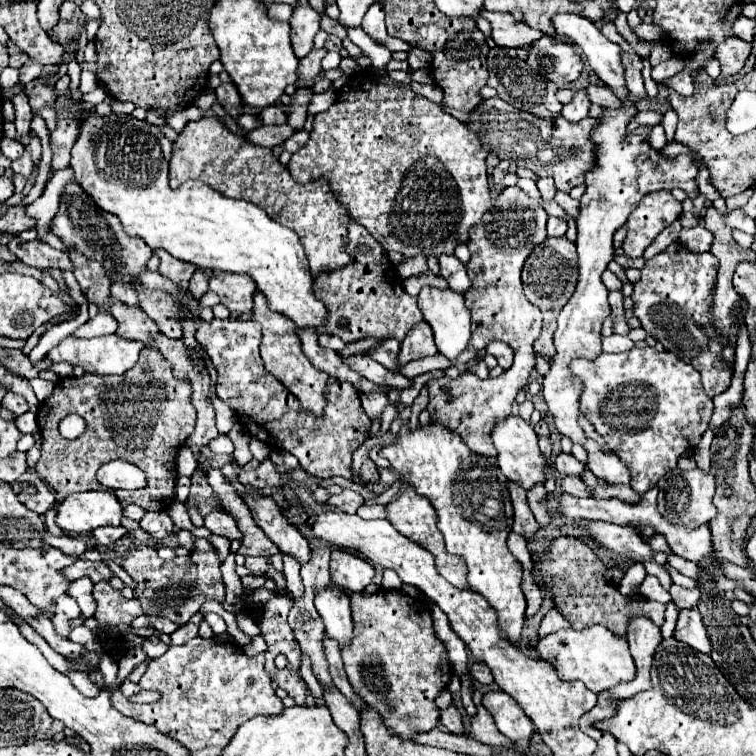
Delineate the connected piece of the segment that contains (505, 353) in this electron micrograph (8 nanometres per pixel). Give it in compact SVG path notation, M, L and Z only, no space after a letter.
M493 341L493 343L489 343L487 351L497 357L499 367L503 367L505 371L513 365L513 351L511 351L509 345L505 345L505 343L501 343L501 341Z

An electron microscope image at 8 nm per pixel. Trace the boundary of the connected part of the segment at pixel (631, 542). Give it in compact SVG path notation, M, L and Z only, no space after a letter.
M579 521L579 523L603 547L607 547L615 553L621 553L621 555L629 557L631 561L641 561L645 565L647 573L655 575L659 579L663 589L669 589L673 585L665 567L655 563L653 549L649 547L649 543L643 543L639 533L633 527L617 527L617 525L609 525L609 523L603 523L603 521Z

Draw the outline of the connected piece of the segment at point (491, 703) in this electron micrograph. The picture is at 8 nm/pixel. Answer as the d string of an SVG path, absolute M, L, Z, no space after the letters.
M487 691L483 695L483 707L493 715L497 729L511 741L529 739L533 735L533 721L521 711L511 695L503 691Z

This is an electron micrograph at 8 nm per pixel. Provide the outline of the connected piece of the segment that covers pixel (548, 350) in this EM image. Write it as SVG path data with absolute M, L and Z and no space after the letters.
M547 237L541 245L533 249L533 253L527 257L523 265L523 291L529 303L541 309L543 313L543 331L539 339L535 341L535 353L543 355L547 363L553 361L553 333L557 329L557 315L561 307L569 301L569 295L573 295L577 285L577 253L575 243L571 243L567 237Z

